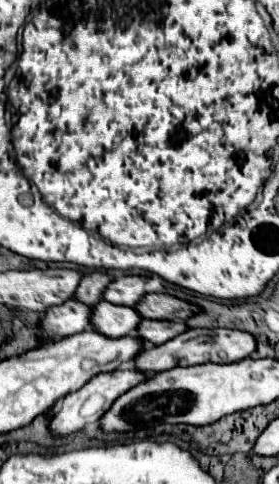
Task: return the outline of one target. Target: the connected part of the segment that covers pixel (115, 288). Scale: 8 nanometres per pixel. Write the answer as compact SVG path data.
M119 276L107 286L103 296L111 304L135 306L145 296L147 280L149 280L147 276Z

